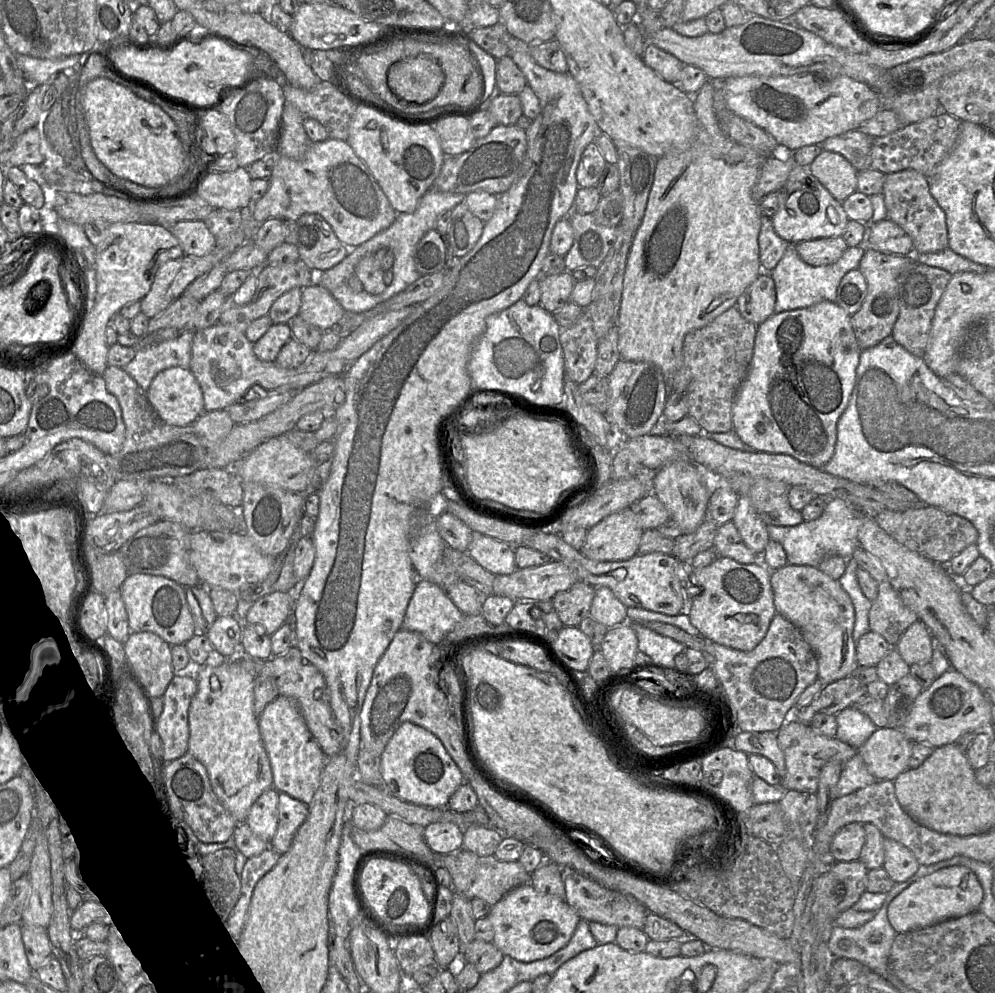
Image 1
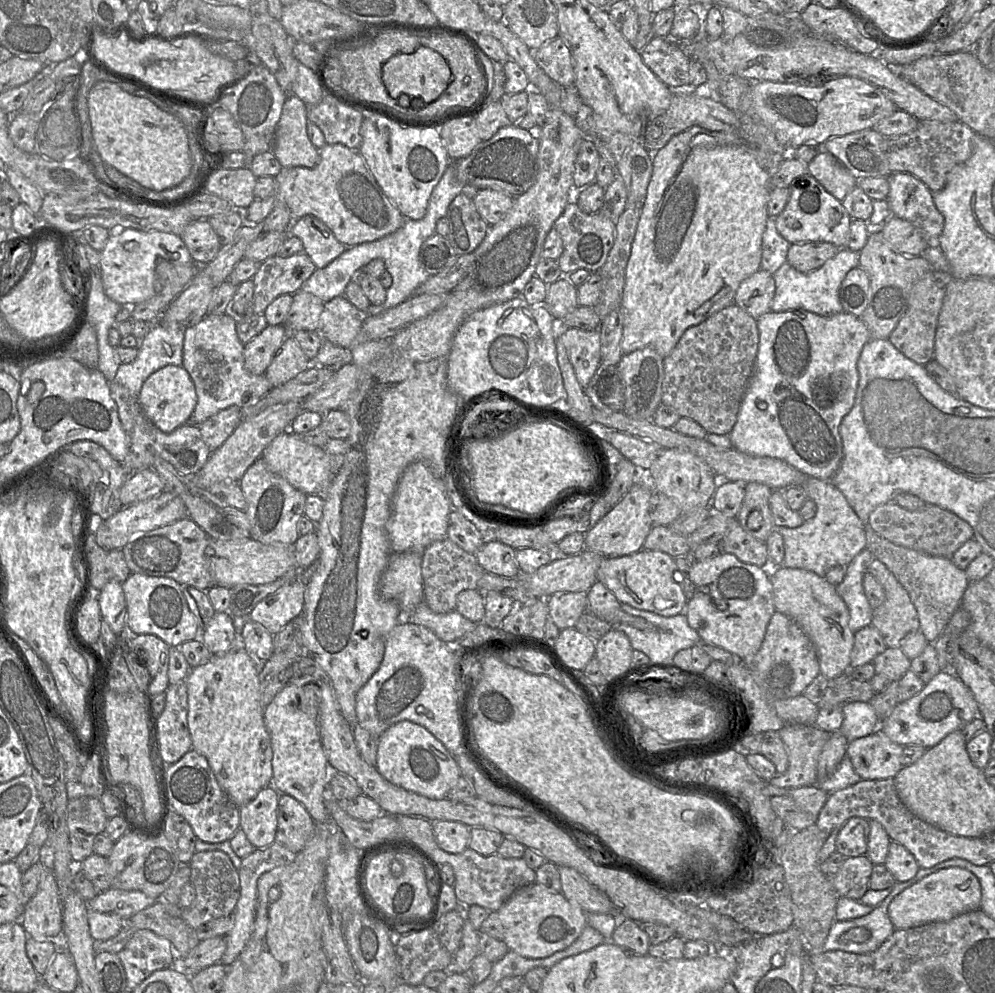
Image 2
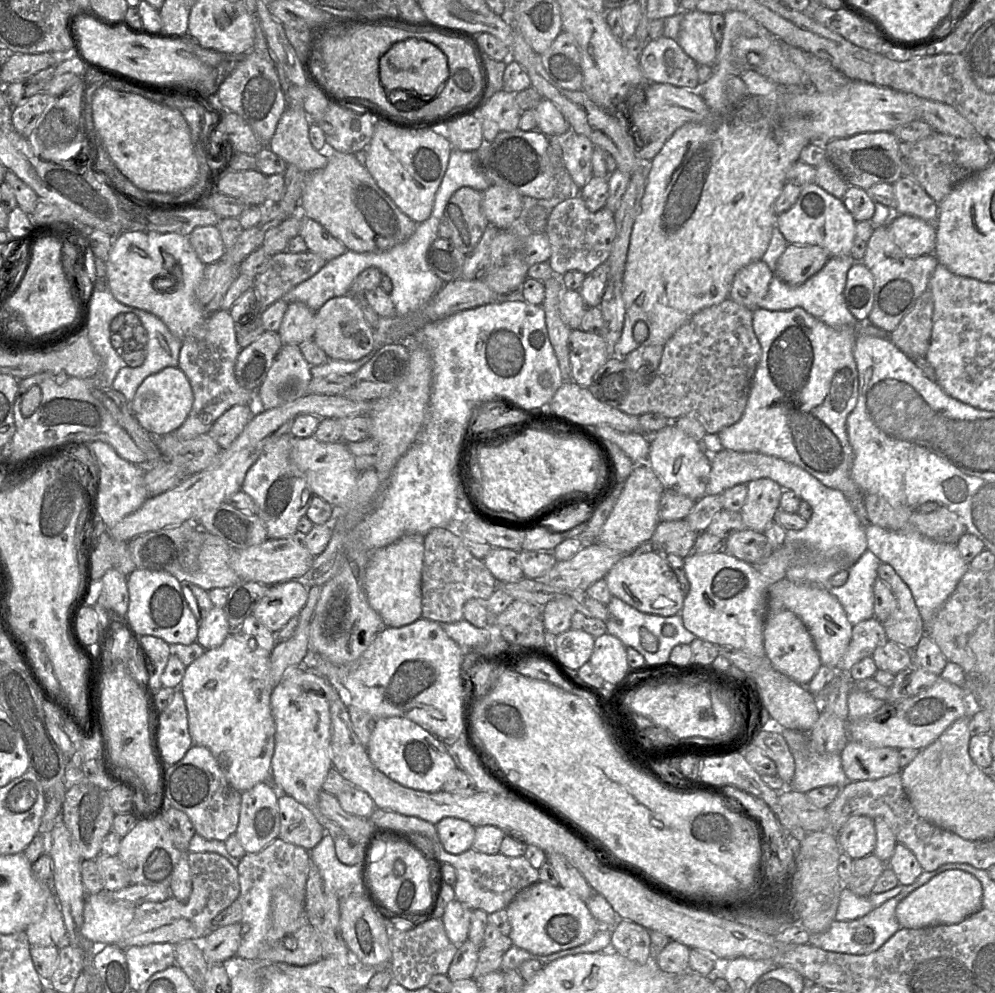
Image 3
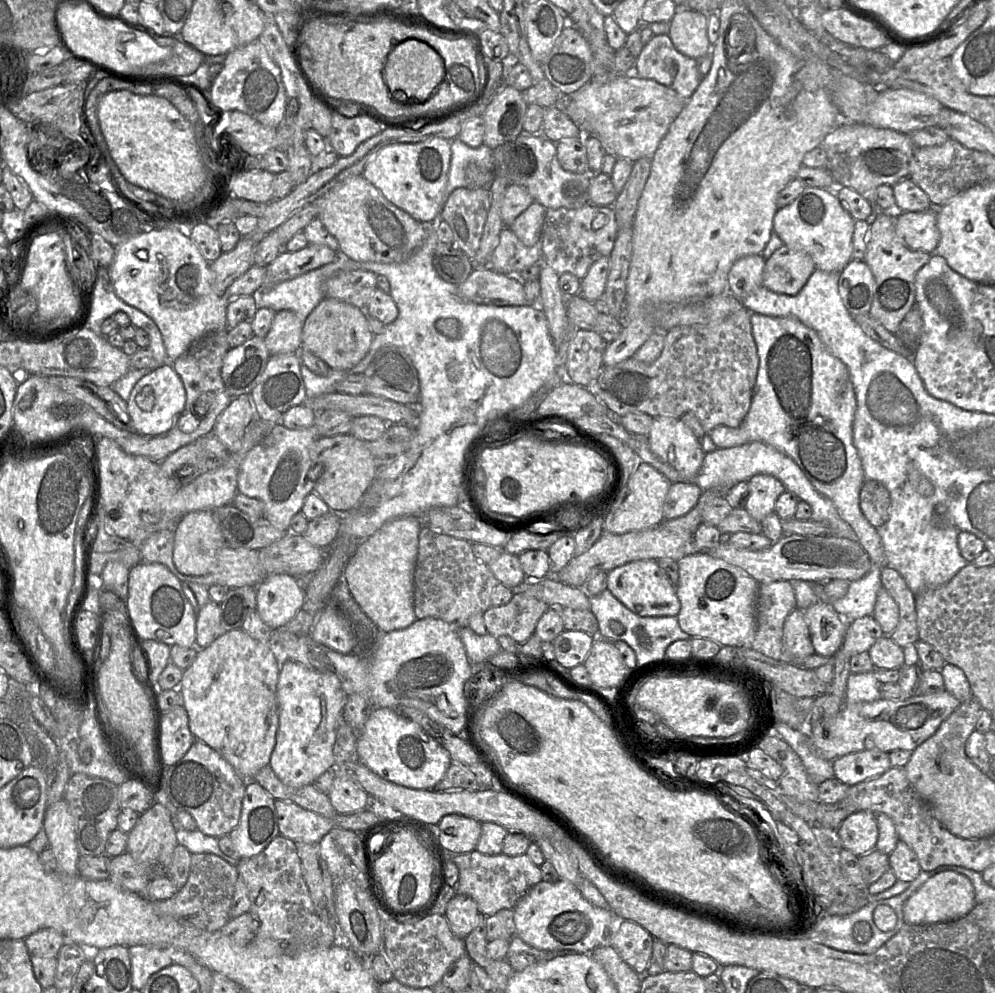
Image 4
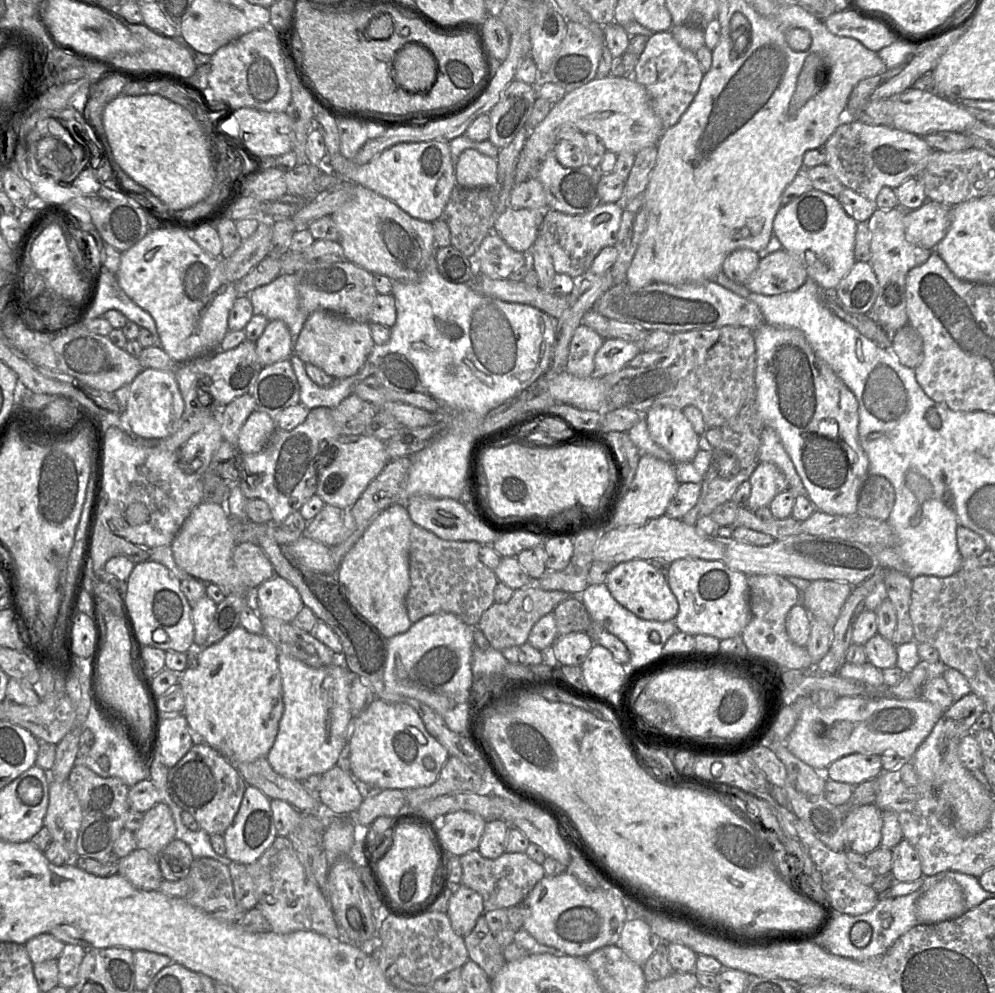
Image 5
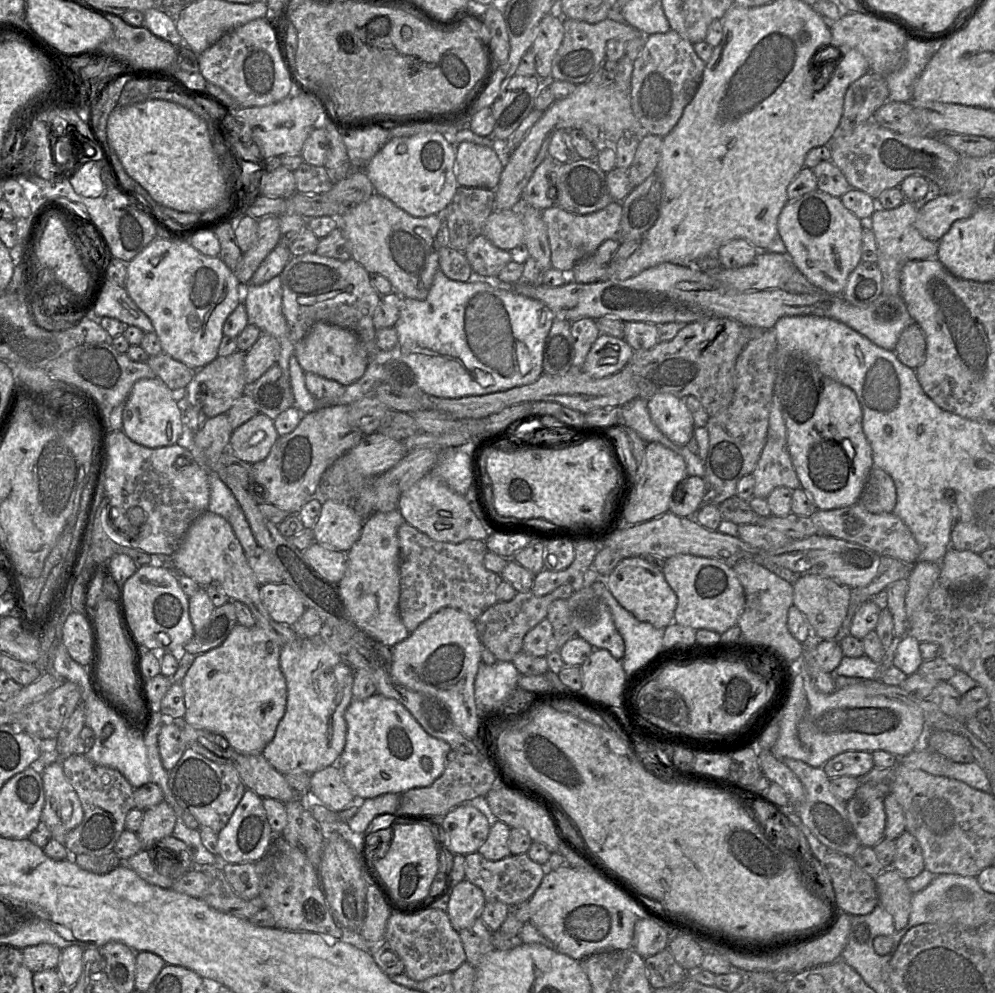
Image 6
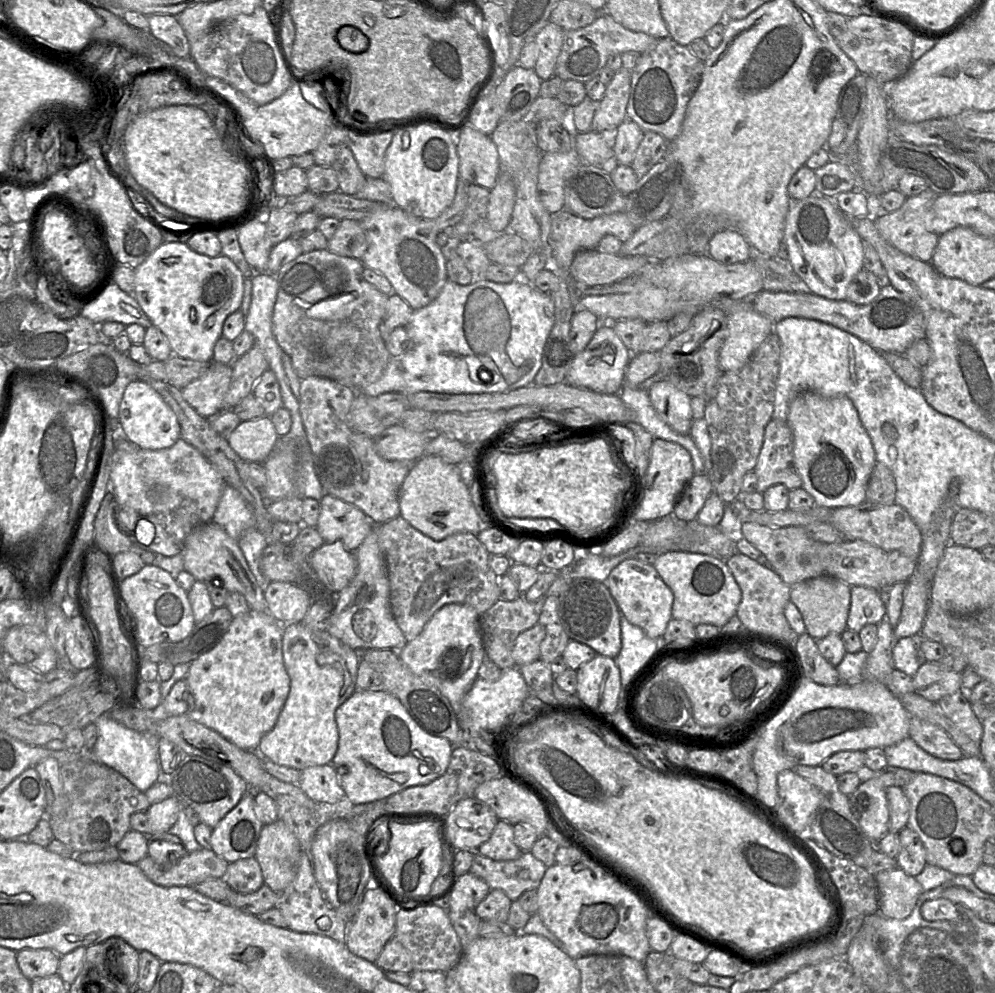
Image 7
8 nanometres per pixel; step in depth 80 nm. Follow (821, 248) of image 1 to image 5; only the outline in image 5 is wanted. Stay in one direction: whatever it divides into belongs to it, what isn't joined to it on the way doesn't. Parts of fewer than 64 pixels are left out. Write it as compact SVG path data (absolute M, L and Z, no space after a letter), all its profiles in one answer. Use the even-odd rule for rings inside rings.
M781 249L761 258L757 269L743 285L754 293L779 295L799 289L807 278L801 260Z

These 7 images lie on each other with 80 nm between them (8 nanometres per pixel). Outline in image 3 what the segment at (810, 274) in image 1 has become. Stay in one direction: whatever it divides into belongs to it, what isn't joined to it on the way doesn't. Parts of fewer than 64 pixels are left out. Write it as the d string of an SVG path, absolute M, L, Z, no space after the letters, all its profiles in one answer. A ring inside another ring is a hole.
M851 255L831 257L819 272L799 286L790 286L774 275L769 290L758 308L779 311L800 307L831 327L852 326L857 323L857 319L846 306L843 290L847 273L855 262Z

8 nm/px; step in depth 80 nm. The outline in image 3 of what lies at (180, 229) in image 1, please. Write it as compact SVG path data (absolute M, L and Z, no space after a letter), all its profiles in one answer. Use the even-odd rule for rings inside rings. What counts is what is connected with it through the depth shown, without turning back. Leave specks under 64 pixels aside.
M216 226L196 227L188 235L188 239L198 258L205 265L219 261L225 253L225 246Z

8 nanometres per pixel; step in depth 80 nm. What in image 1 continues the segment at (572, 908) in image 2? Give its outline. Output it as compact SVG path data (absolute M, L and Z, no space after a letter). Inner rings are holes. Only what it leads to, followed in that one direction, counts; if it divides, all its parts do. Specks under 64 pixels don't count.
M530 883L507 893L491 906L486 917L494 929L492 943L504 955L524 963L547 958L563 948L571 939L581 919L564 899L541 894Z

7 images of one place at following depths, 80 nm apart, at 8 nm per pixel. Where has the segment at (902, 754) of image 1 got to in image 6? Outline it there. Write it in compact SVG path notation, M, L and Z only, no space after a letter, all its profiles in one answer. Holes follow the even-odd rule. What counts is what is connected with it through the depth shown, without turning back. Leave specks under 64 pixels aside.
M846 751L829 759L822 768L830 779L840 776L861 778L874 768L874 761L870 752Z

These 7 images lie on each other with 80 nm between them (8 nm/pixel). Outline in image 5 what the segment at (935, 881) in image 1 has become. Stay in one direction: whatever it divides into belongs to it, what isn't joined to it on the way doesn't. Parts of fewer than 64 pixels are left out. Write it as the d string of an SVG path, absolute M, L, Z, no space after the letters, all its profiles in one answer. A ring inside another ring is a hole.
M944 880L929 889L916 903L920 924L935 924L962 916L967 911L960 886Z

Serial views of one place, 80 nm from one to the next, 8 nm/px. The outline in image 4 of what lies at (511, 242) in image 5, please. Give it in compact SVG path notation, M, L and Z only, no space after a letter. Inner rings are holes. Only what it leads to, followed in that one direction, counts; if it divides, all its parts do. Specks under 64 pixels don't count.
M534 201L509 226L525 246L540 246L546 210L542 204Z

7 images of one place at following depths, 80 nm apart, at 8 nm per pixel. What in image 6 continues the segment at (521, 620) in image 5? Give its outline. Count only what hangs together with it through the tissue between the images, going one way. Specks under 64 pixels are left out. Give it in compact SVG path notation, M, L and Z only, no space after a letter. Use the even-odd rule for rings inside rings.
M561 585L544 596L536 596L531 591L517 592L510 601L497 601L475 620L481 644L493 653L497 661L512 661L522 650L525 635L547 617L550 604L557 599L568 600L573 593L571 585Z

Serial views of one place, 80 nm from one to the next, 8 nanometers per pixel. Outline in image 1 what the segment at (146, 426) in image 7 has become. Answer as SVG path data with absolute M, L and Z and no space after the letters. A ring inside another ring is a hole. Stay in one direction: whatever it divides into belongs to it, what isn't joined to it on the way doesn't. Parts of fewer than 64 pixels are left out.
M172 367L159 372L145 394L157 416L168 425L192 425L204 413L200 385L189 369Z

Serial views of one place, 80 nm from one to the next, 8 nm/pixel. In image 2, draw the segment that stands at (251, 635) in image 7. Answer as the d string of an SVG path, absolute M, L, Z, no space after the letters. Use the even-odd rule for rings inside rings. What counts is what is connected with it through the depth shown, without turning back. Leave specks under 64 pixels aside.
M236 647L230 649L229 651L223 654L212 654L212 656L206 663L191 668L185 680L188 693L187 721L192 740L192 749L194 749L207 759L219 786L228 795L230 800L233 803L235 803L238 807L244 806L245 804L253 800L260 792L260 790L267 787L269 785L269 782L272 780L272 746L270 735L264 723L265 707L262 706L260 696L259 673L260 673L260 664L262 663L264 662L258 662L252 655L246 652L243 648Z

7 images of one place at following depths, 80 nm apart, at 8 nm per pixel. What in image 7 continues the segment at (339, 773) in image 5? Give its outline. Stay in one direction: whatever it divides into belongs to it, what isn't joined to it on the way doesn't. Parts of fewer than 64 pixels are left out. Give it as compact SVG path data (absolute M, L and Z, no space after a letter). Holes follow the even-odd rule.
M331 763L301 770L298 785L316 803L335 804L346 796Z

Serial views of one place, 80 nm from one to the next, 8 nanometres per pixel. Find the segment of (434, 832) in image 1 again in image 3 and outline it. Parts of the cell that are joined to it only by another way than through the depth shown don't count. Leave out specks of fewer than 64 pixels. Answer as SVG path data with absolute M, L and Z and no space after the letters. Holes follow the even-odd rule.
M445 817L435 826L439 841L447 852L461 854L472 848L475 827L468 821Z

